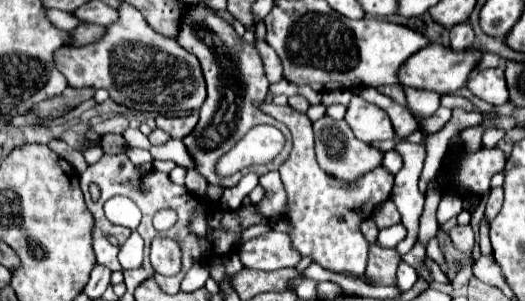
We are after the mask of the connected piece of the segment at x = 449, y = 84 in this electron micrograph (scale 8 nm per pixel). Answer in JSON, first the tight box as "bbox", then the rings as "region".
{"bbox":[398,45,480,93],"region":[[[428,45],[424,49],[420,49],[418,53],[414,53],[402,65],[402,69],[398,69],[398,83],[404,89],[414,87],[414,89],[426,89],[426,91],[434,91],[434,93],[454,93],[468,81],[470,73],[474,71],[476,55],[480,55],[476,49],[470,49],[464,53],[454,53],[442,45]]]}

